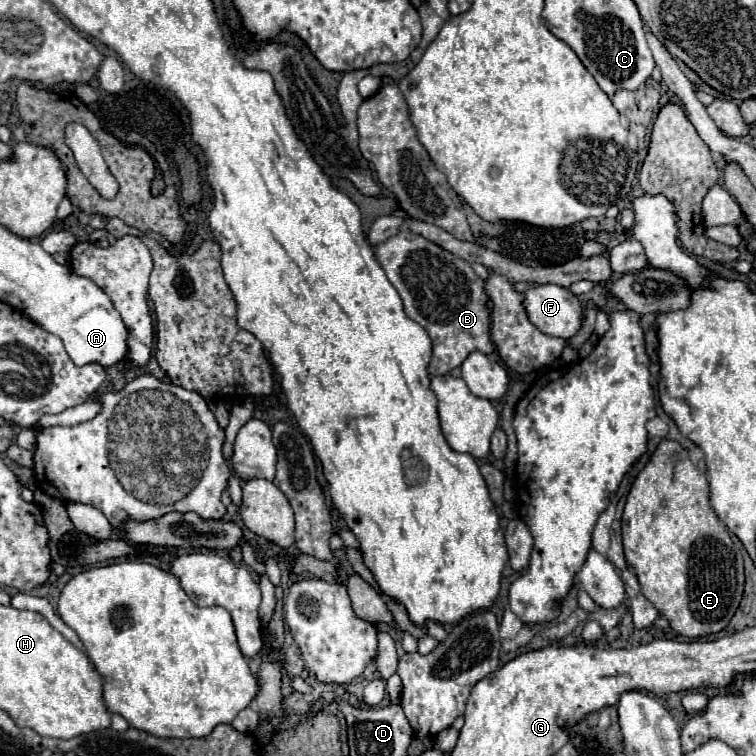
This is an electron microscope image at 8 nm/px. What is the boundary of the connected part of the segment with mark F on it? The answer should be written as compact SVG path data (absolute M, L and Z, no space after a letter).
M542 284L524 292L524 308L528 320L544 334L556 338L572 338L584 320L584 308L568 288Z

